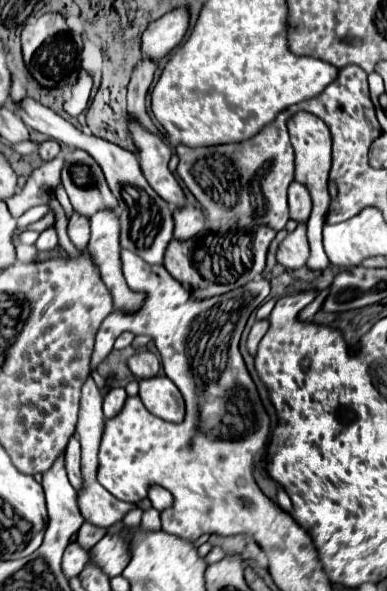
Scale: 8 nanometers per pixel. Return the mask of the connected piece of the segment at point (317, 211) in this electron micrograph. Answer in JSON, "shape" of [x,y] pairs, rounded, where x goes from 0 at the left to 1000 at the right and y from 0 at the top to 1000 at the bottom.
{"shape":[[[765,191],[765,195],[755,195],[755,201],[744,205],[749,208],[749,239],[755,239],[755,249],[760,249],[760,255],[765,255],[765,293],[760,293],[760,306],[770,306],[770,310],[780,310],[791,320],[796,320],[796,327],[801,327],[801,333],[806,333],[806,364],[801,364],[801,371],[796,371],[796,404],[801,404],[801,438],[796,438],[796,445],[791,445],[791,452],[801,455],[801,459],[837,459],[853,445],[848,445],[848,435],[842,435],[842,428],[837,428],[837,418],[832,418],[832,384],[837,384],[837,360],[842,360],[842,354],[848,354],[848,320],[842,320],[842,306],[848,306],[848,289],[853,289],[853,249],[858,249],[858,232],[853,232],[853,222],[842,218],[842,212],[837,212],[837,218],[832,218],[832,208],[822,212],[817,205],[811,205],[811,195],[796,195],[796,191],[786,191],[786,195],[775,195],[775,191]]]}

